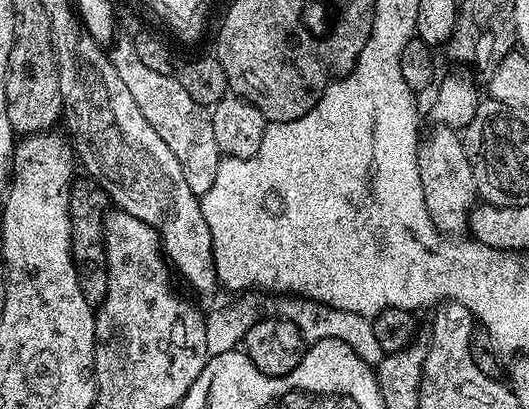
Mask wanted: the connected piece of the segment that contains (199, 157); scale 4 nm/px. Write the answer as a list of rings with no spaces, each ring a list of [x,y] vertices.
[[[118,36],[108,50],[115,71],[123,78],[127,91],[131,91],[131,99],[135,99],[135,107],[143,111],[143,119],[159,131],[159,139],[171,147],[175,159],[179,159],[179,167],[183,171],[183,179],[187,187],[195,194],[211,191],[211,183],[215,183],[215,171],[219,171],[219,163],[223,154],[219,151],[219,143],[215,143],[215,131],[211,131],[210,110],[206,106],[195,103],[173,77],[159,75],[159,71],[151,71],[139,54],[135,52],[133,37]]]

